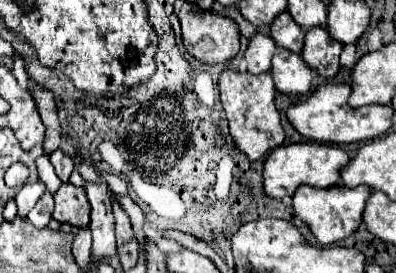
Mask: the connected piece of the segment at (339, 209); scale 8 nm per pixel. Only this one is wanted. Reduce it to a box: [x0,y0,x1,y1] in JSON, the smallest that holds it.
[293,185,369,245]

